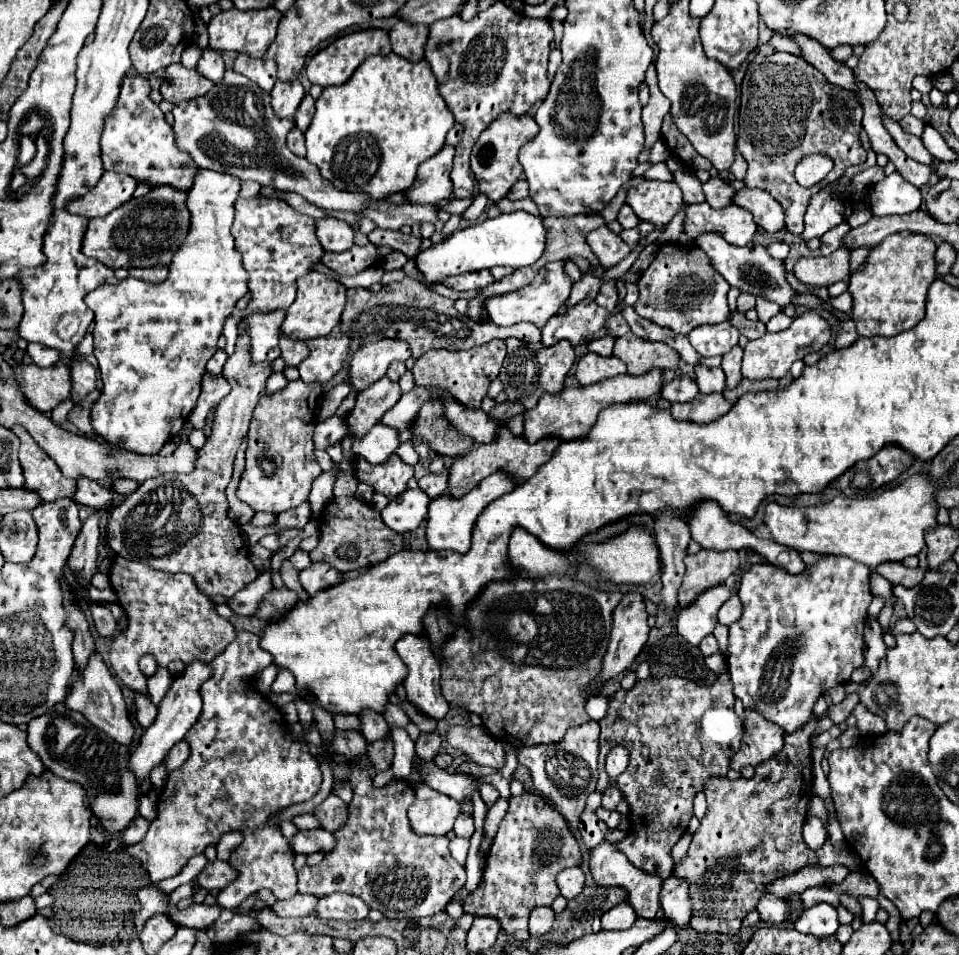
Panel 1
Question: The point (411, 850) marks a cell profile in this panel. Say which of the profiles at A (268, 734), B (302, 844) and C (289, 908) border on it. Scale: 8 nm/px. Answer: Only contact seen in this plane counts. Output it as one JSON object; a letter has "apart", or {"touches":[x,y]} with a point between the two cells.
{"A":{"touches":[297,881]},"B":{"touches":[334,846]},"C":{"touches":[307,894]}}

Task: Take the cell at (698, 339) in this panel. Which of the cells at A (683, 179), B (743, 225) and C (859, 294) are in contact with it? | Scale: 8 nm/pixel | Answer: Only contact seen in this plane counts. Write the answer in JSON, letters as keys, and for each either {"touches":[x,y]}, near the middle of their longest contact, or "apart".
{"A":"apart","B":"apart","C":"apart"}

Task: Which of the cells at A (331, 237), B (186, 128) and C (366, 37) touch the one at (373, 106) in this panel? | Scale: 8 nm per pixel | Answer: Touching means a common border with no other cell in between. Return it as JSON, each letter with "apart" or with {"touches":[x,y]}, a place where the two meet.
{"A":"apart","B":{"touches":[332,183]},"C":{"touches":[356,69]}}

